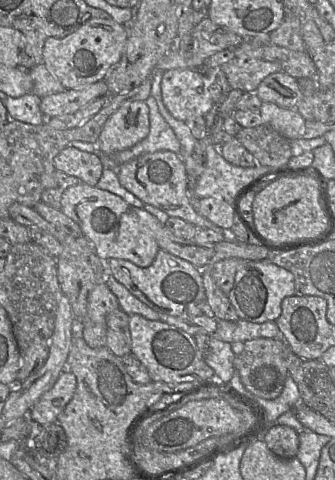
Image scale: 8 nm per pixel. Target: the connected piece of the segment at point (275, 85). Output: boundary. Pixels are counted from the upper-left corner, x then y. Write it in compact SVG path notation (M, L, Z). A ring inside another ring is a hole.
M284 71L272 73L259 84L255 94L262 102L270 102L286 109L296 109L304 95L296 78Z

